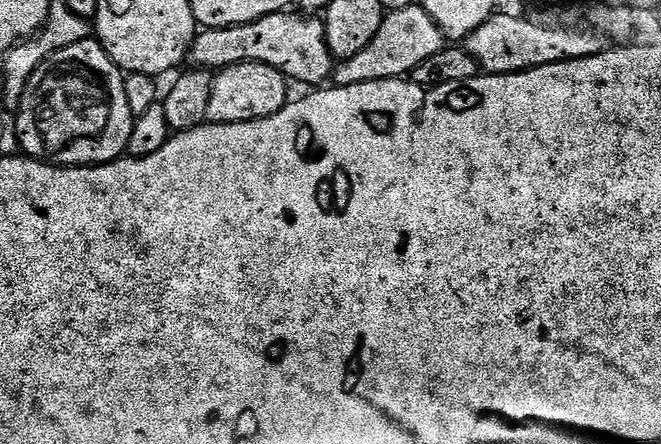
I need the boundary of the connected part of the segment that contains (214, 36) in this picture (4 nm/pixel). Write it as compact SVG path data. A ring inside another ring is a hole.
M285 10L275 12L266 18L258 18L249 24L239 24L229 28L206 28L197 35L196 41L192 43L190 60L195 67L207 68L209 70L219 70L229 68L235 64L265 64L274 70L278 70L289 81L297 80L300 84L312 84L308 86L320 86L324 80L333 75L334 57L330 46L326 42L326 30L324 29L323 19L317 18L312 14L299 14L295 16L295 11Z

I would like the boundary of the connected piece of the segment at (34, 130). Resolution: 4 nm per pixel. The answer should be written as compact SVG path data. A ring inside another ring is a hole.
M96 38L74 42L73 45L66 46L64 49L58 50L52 56L46 57L46 59L38 65L37 69L34 70L33 76L30 78L27 86L25 86L25 92L22 94L19 109L14 116L16 122L16 137L20 139L19 151L33 160L42 160L57 166L110 164L114 160L121 159L128 150L130 130L132 129L132 122L134 119L132 111L130 110L130 102L126 102L126 86L124 85L124 78L125 73L109 58L104 45Z

